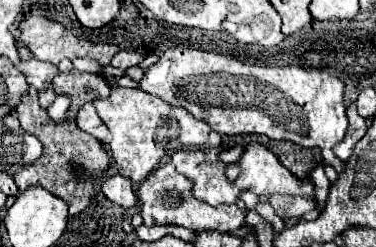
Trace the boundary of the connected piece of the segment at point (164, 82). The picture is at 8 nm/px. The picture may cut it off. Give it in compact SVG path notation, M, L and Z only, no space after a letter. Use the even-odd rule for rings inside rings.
M175 47L175 49L167 49L157 63L145 69L145 75L139 85L145 93L161 97L171 107L181 107L189 111L195 119L205 121L213 131L221 135L257 133L277 141L281 139L295 141L301 147L319 147L325 165L331 165L339 173L341 169L345 169L345 161L341 161L333 153L333 147L347 133L343 83L327 69L305 69L297 65L265 67L255 63L241 63L235 57L221 55L221 53L209 53L193 47Z

